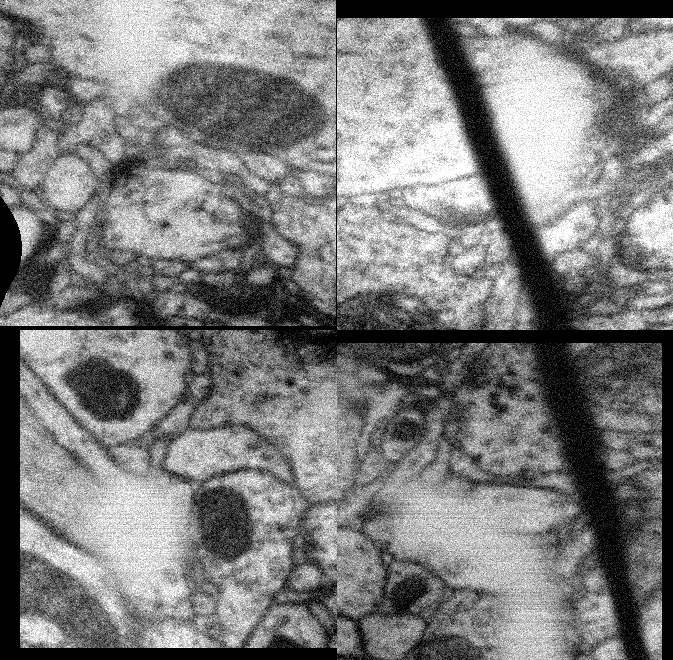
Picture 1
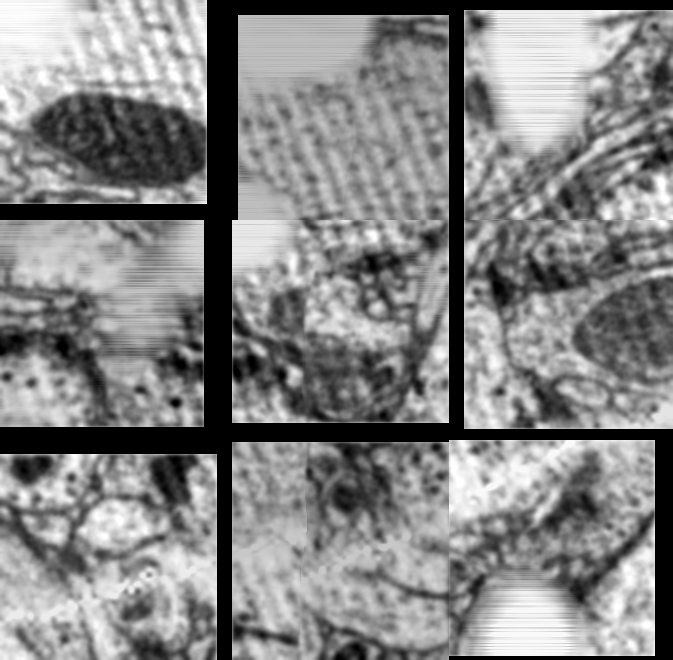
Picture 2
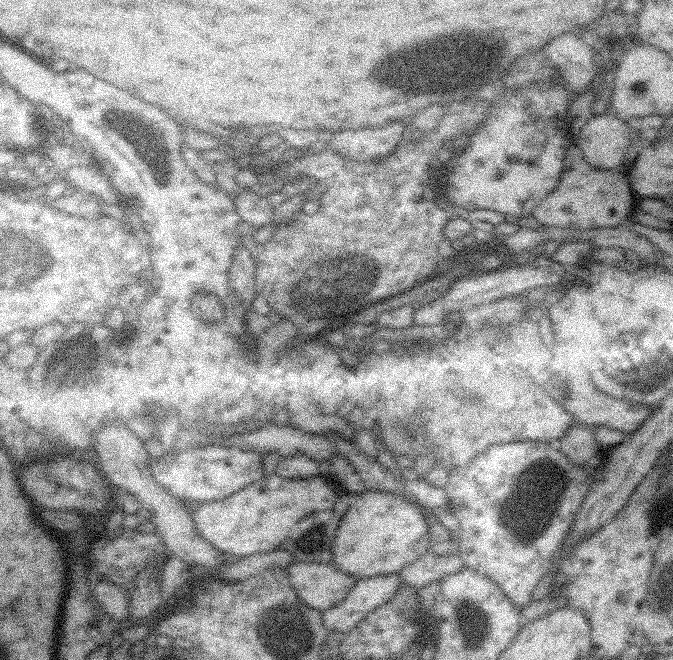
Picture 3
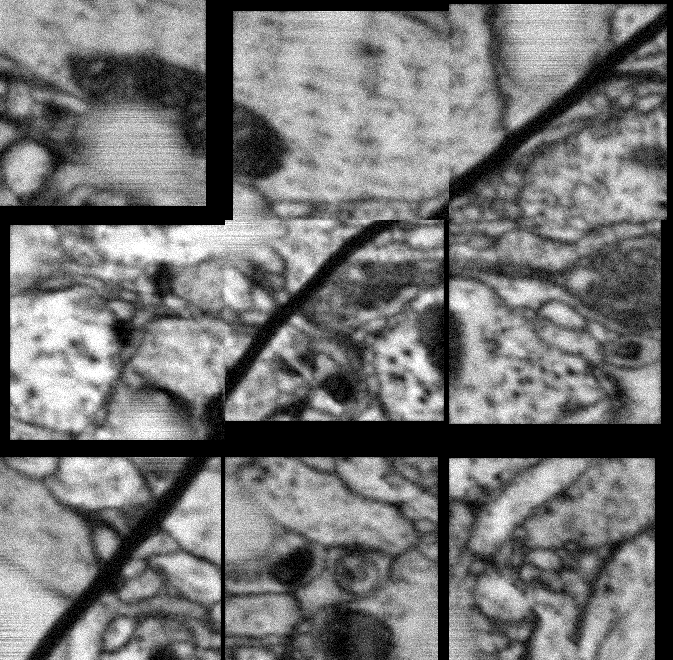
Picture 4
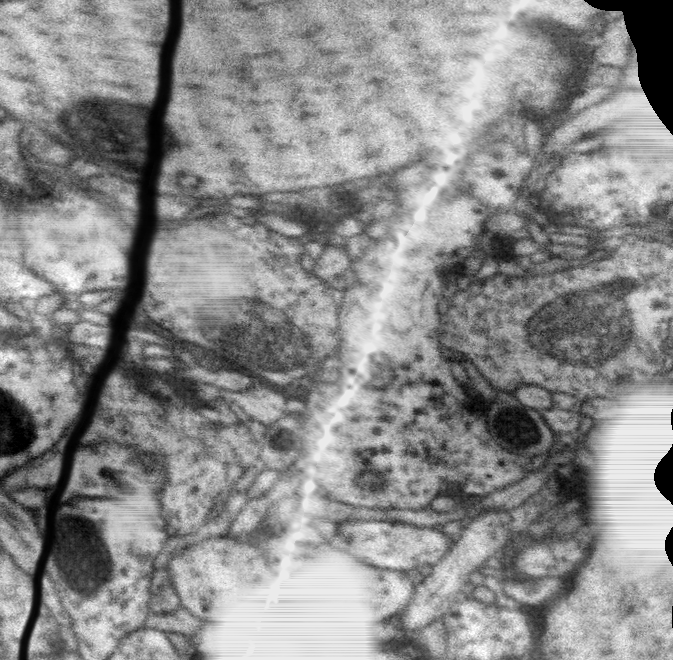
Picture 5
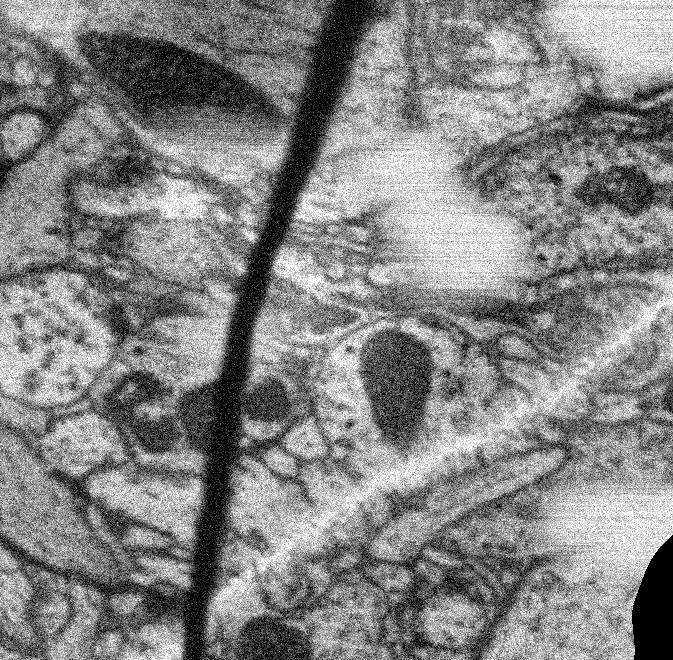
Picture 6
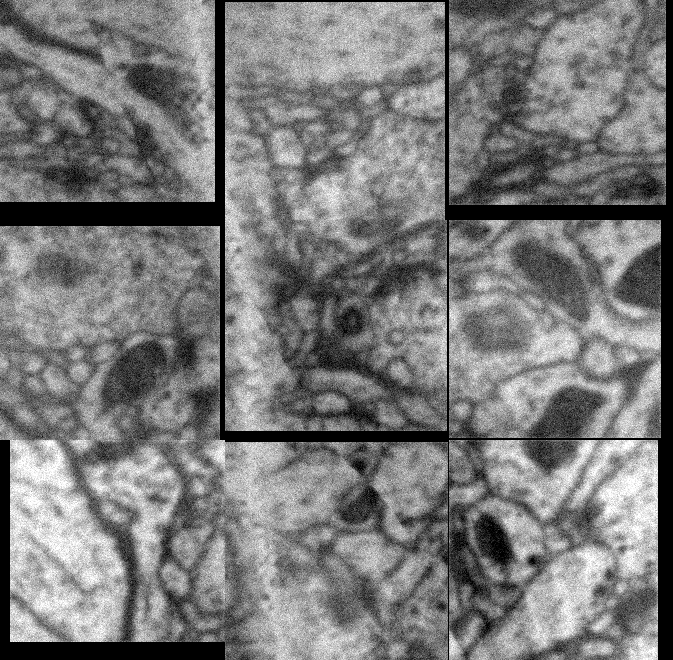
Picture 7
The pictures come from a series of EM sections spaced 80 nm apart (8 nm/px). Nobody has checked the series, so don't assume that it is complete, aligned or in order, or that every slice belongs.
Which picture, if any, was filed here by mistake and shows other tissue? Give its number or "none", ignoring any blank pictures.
none

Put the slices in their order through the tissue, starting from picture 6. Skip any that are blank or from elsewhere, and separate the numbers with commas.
6, 4, 2, 1, 5, 3, 7

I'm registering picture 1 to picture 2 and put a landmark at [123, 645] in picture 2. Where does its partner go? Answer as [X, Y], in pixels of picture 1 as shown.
[213, 574]

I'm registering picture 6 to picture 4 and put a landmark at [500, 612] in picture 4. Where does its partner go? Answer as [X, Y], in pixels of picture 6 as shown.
[443, 644]

